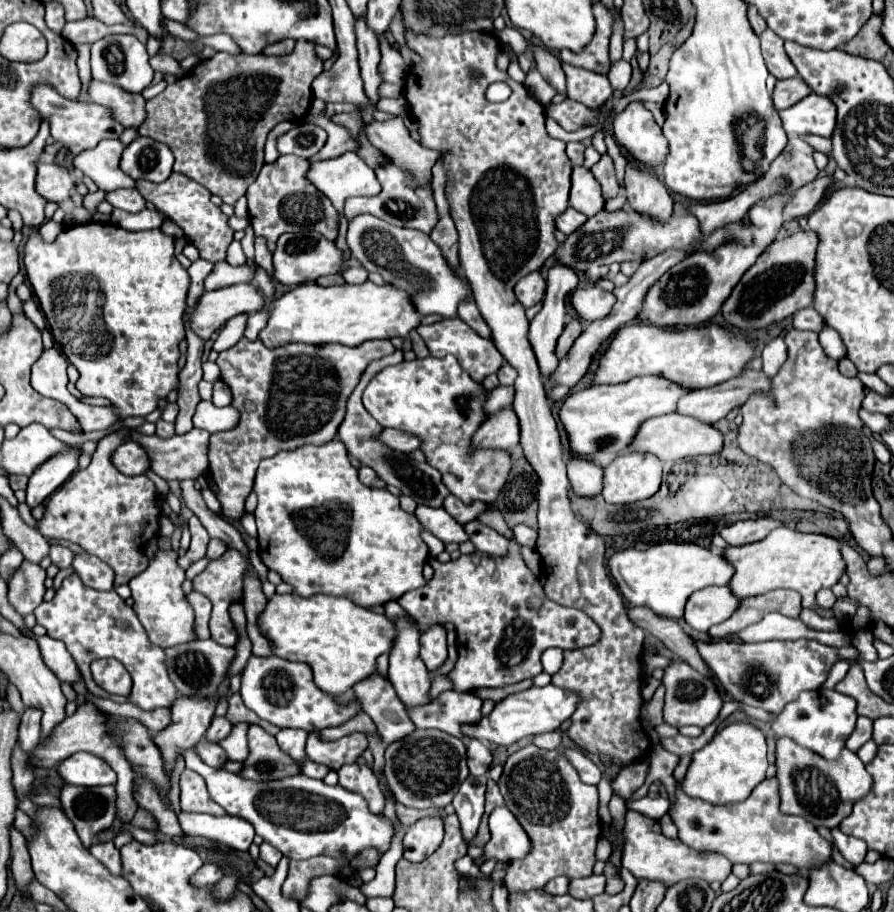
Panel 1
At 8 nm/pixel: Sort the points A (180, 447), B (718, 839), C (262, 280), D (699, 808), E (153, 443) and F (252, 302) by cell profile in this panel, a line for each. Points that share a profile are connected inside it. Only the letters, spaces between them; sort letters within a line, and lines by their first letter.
A E
B D
C
F

